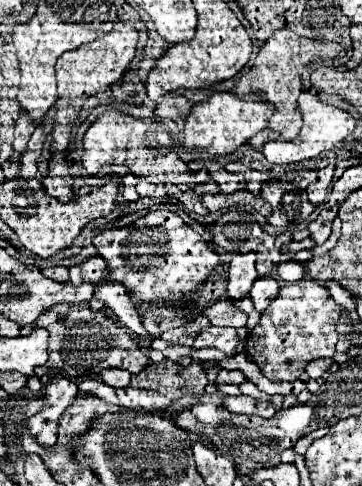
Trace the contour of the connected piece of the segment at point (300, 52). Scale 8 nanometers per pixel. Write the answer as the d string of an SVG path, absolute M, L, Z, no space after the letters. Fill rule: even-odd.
M279 28L271 34L271 38L261 46L257 52L253 66L247 68L247 72L237 80L235 94L245 100L265 100L275 104L275 114L271 116L269 128L281 132L283 140L293 140L301 130L301 112L297 108L297 96L301 94L301 70L303 66L325 60L325 58L337 58L345 56L345 48L335 42L321 42L321 40L309 40L303 36L297 36L289 28Z

